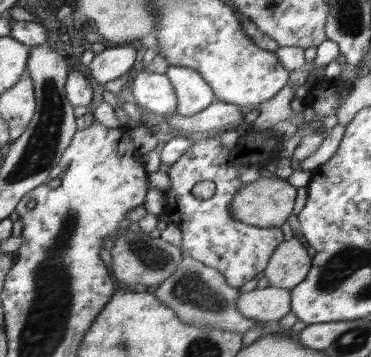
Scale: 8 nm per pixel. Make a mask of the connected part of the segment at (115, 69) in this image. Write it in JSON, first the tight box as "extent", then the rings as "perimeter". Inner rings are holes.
{"extent":[88,44,137,85],"perimeter":[[[127,44],[107,45],[106,49],[95,54],[91,64],[88,64],[91,78],[105,85],[106,82],[123,76],[132,69],[137,51],[135,47]]]}

